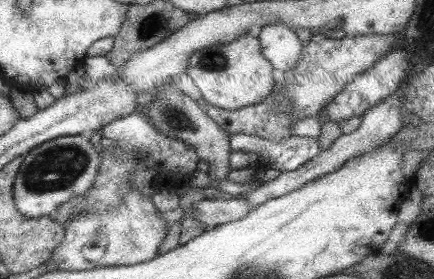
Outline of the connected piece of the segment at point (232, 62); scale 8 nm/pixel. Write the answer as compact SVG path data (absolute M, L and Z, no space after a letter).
M246 34L229 44L215 44L197 50L188 59L186 73L203 96L205 105L237 110L262 103L275 90L277 74L263 57L259 39Z

